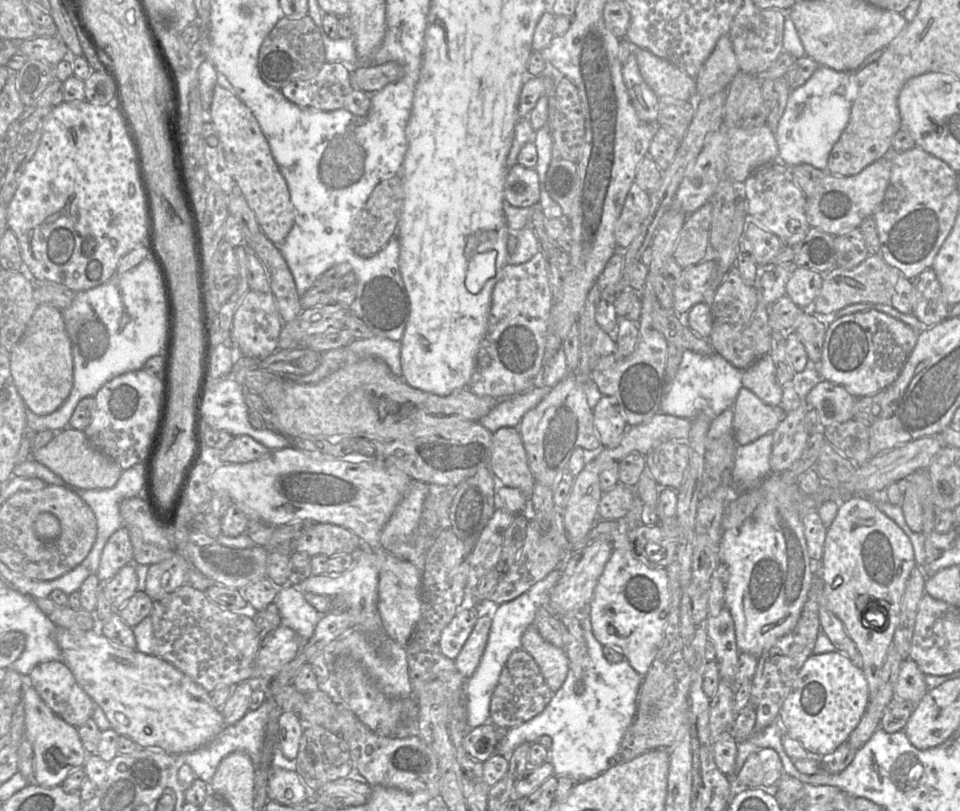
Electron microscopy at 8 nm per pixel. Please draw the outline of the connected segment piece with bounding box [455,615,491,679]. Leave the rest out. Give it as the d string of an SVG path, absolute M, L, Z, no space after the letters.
M489 615L478 617L468 639L455 659L455 665L465 679L470 678L479 666L487 644L490 626L491 617Z

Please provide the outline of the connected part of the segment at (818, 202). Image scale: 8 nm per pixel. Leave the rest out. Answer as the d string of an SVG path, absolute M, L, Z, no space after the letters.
M885 156L852 176L837 176L826 172L814 196L807 198L806 212L811 227L838 235L860 224L882 204L891 175L891 158Z

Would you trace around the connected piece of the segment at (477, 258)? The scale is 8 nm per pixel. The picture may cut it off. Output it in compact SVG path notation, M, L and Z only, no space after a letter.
M477 232L475 235L469 237L471 257L469 259L468 270L465 279L467 290L472 294L480 292L487 280L495 276L495 266L497 251L494 249L483 251L482 253L476 252L476 248L483 242L490 242L486 239L486 232Z

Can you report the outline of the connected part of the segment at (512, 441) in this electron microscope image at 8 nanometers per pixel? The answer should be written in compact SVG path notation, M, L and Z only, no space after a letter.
M502 427L492 434L489 468L498 483L517 488L530 499L535 480L529 469L527 454L518 427Z

